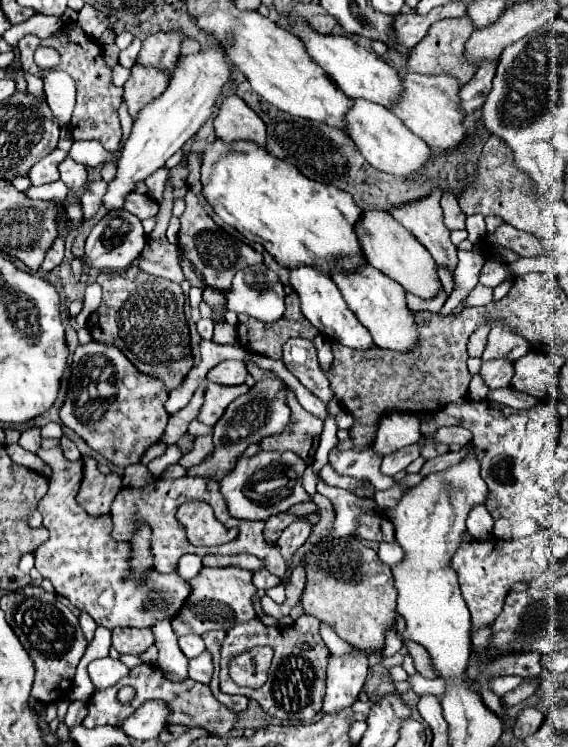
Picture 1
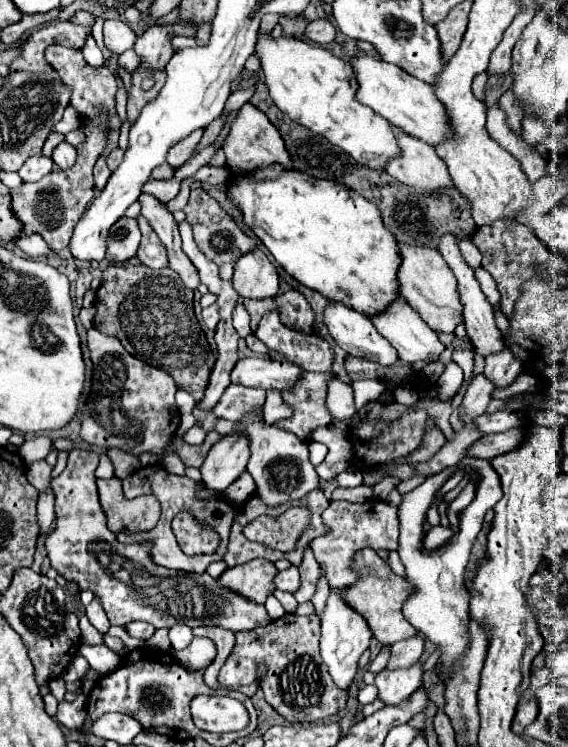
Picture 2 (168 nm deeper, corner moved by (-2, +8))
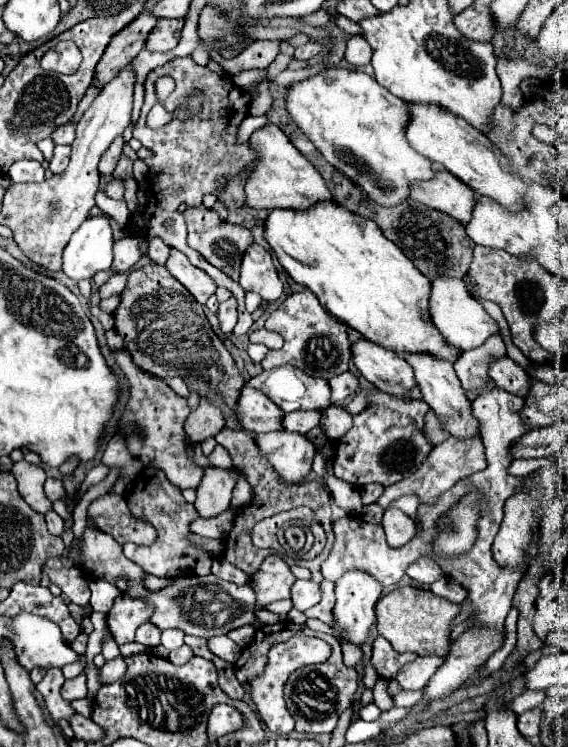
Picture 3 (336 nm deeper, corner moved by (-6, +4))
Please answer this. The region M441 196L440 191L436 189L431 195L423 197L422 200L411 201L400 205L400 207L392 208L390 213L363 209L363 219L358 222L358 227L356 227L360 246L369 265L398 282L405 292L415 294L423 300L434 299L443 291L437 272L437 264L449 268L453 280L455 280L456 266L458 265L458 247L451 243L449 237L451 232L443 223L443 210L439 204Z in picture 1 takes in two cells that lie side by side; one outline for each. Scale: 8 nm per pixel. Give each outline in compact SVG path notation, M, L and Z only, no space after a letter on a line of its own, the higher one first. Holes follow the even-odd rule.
M436 189L431 195L423 197L422 200L411 201L410 203L400 205L390 210L390 215L399 222L402 226L411 232L411 235L415 237L417 241L427 248L428 252L431 253L431 257L435 260L439 266L445 266L449 268L453 280L455 280L456 266L458 265L458 247L455 247L451 243L450 235L451 232L447 226L445 226L443 210L440 206L441 193Z
M363 209L363 219L358 222L356 234L369 265L398 282L405 292L415 294L423 300L431 300L443 291L437 264L431 253L390 213Z

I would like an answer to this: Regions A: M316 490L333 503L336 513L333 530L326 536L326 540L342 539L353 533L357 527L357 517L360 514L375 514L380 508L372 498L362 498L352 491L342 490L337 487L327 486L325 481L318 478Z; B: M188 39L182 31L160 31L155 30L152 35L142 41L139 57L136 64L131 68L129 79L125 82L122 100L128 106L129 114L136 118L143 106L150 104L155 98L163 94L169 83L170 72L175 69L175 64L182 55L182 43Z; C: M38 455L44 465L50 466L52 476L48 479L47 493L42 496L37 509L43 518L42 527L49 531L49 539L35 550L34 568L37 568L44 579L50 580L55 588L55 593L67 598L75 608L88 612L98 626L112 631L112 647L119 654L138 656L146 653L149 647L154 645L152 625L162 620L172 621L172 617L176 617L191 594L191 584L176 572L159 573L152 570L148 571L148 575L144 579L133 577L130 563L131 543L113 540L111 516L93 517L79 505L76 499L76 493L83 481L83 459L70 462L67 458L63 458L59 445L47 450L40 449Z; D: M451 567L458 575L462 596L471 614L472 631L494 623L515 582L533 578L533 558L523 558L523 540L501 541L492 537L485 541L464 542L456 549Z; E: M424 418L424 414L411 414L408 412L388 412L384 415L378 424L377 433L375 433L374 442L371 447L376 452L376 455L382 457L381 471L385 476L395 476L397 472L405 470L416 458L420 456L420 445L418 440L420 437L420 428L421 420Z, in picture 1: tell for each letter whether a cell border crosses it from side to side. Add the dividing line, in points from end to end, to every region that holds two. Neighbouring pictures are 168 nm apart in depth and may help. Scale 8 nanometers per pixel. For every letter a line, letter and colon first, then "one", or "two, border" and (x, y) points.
A: one
B: two, border (136, 63), (165, 68), (169, 72)
C: two, border (150, 629), (147, 627), (118, 626), (111, 630)
D: one
E: two, border (417, 443), (407, 444), (382, 457)

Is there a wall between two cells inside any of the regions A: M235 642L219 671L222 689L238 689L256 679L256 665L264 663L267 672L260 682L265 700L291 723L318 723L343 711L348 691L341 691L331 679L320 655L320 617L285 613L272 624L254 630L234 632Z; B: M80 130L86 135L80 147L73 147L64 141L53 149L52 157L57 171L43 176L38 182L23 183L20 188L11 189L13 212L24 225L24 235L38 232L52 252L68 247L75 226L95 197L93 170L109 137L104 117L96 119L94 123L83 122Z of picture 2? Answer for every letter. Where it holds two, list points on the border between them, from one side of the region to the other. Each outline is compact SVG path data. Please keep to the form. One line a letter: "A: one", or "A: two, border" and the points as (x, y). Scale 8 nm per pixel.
A: one
B: two, border (76, 147), (74, 163), (67, 169), (58, 170)

